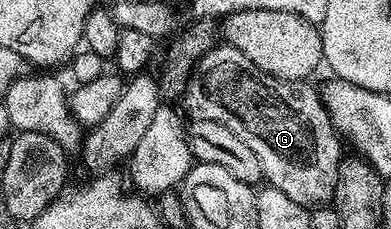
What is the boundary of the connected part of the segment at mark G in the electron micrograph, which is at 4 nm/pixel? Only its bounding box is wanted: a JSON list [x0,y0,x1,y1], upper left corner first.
[181,43,345,207]

